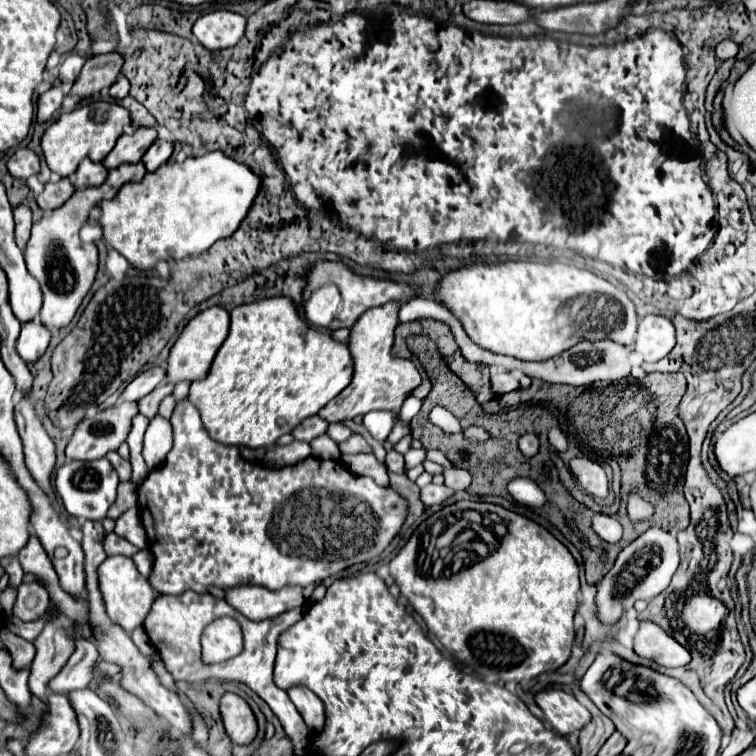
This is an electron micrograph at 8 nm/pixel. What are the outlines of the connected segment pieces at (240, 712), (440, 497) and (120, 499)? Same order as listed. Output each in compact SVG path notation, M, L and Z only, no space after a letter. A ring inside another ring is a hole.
M223 694L219 704L221 720L233 744L249 744L257 734L257 722L249 704L237 694Z
M427 484L425 488L421 488L421 498L425 506L433 506L433 504L443 504L447 498L451 498L455 492L451 488L443 486L435 486L435 484Z
M119 482L119 488L117 488L117 502L111 506L111 510L107 512L109 518L117 520L125 510L137 506L137 494L135 494L135 486L131 482Z

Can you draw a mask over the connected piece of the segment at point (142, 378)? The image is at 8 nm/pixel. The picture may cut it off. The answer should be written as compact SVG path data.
M153 366L145 372L141 372L121 394L121 400L127 402L135 402L141 396L145 396L147 392L151 392L155 386L159 386L161 382L165 382L165 368L163 366Z

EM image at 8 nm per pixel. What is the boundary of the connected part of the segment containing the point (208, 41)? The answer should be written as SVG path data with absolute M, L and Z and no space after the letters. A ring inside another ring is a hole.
M213 10L195 22L193 34L209 50L231 48L245 34L245 16L231 10Z

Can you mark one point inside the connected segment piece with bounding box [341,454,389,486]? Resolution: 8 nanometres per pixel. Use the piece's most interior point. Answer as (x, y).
(366, 464)

